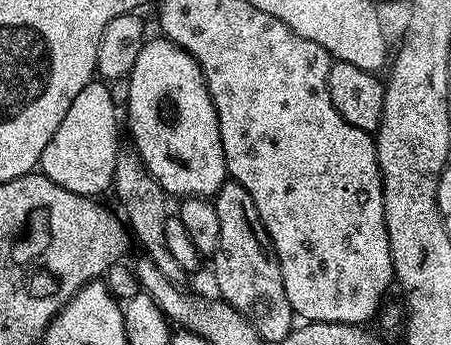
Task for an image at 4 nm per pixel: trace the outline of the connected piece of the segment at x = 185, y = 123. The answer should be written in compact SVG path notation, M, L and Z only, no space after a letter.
M166 37L148 38L144 43L141 53L137 57L137 65L133 65L131 74L127 76L125 80L125 86L127 86L127 119L125 115L125 127L131 130L130 141L133 144L133 148L140 155L141 161L147 168L148 173L160 184L163 190L168 196L179 195L178 197L211 197L215 192L219 190L219 186L225 182L228 182L229 176L227 173L227 162L225 161L225 153L223 152L223 146L221 145L221 133L219 132L219 118L215 112L215 106L213 101L209 97L209 89L207 83L203 79L201 69L197 65L197 61L191 56L186 49L177 46L172 43L170 39Z

